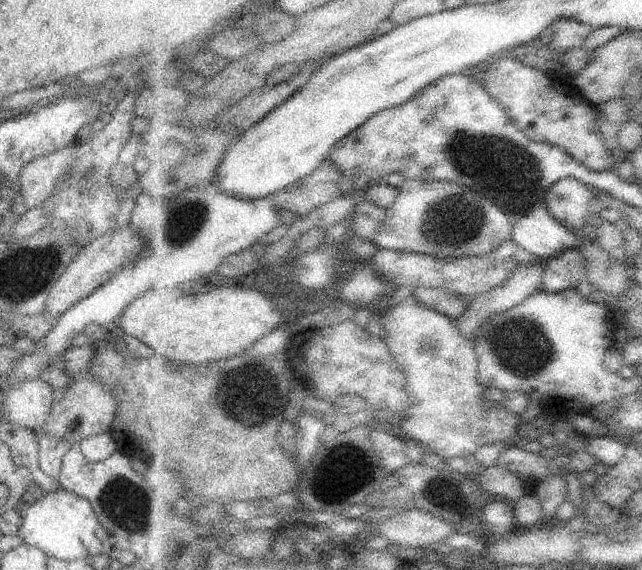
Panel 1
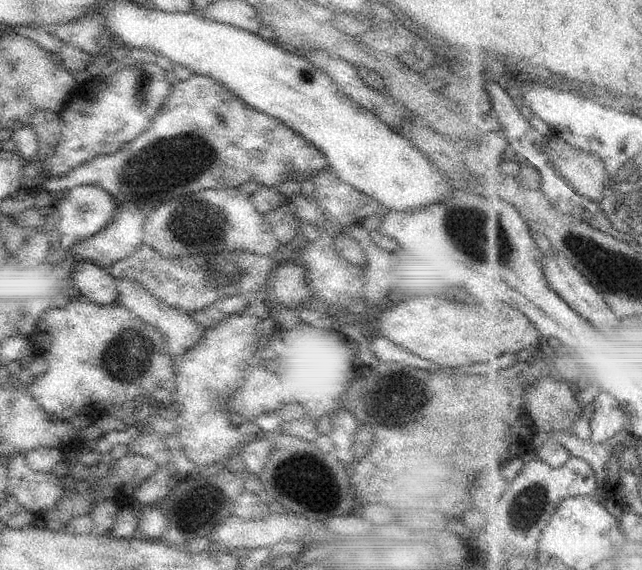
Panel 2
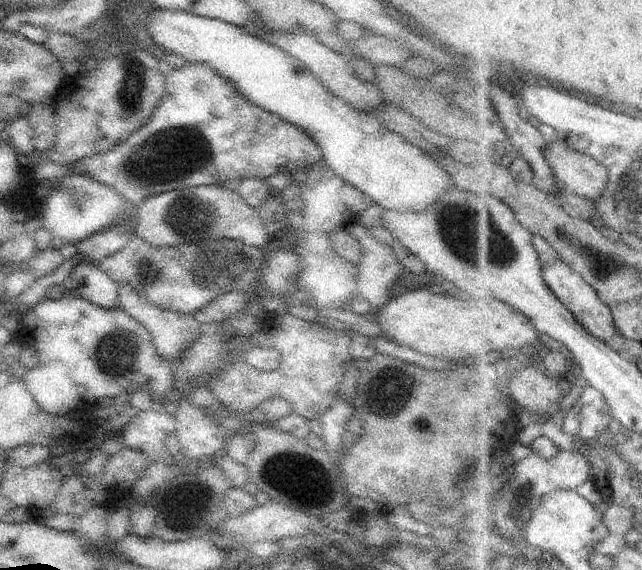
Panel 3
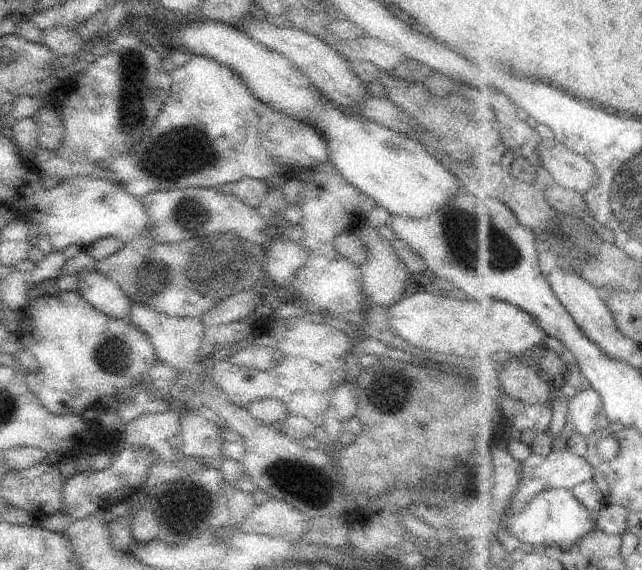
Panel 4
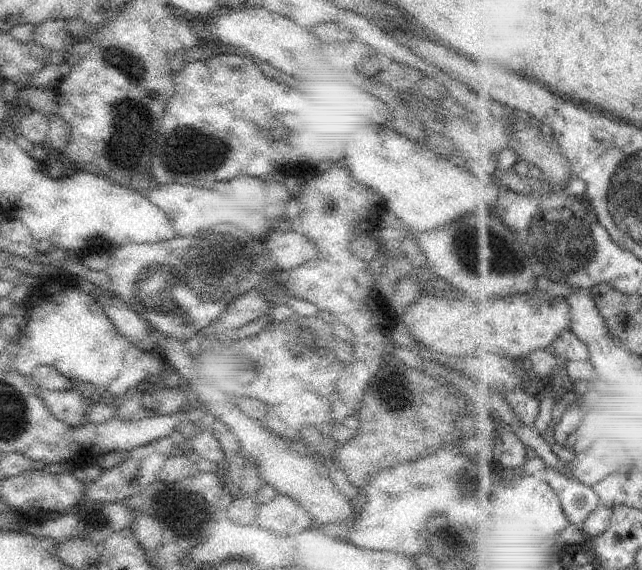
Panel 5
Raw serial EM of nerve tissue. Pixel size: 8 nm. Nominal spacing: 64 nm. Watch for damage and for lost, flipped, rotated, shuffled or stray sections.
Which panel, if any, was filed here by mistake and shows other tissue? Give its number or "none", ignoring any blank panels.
none

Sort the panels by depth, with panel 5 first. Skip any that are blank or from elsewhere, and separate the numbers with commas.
5, 4, 3, 2, 1

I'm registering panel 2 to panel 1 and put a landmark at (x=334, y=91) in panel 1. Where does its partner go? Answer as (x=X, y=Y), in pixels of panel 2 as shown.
(x=316, y=97)

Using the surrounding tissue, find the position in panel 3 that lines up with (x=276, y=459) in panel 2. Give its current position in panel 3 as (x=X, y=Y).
(x=267, y=453)

